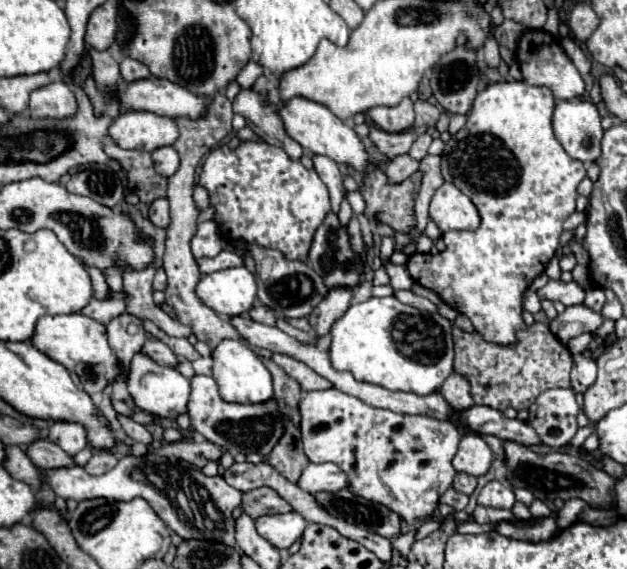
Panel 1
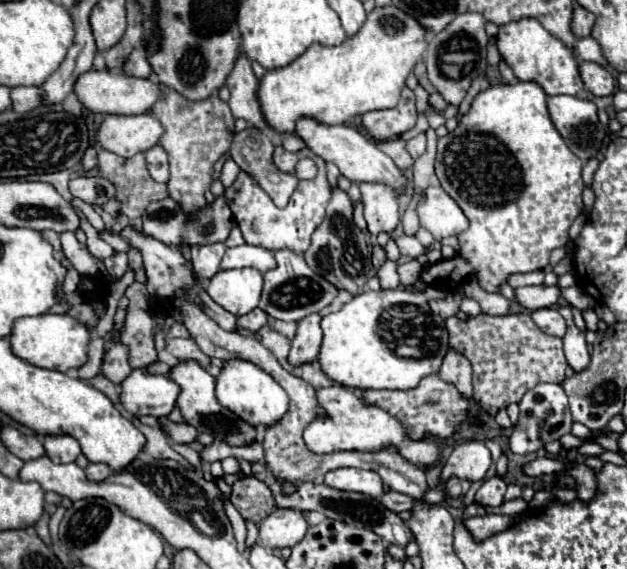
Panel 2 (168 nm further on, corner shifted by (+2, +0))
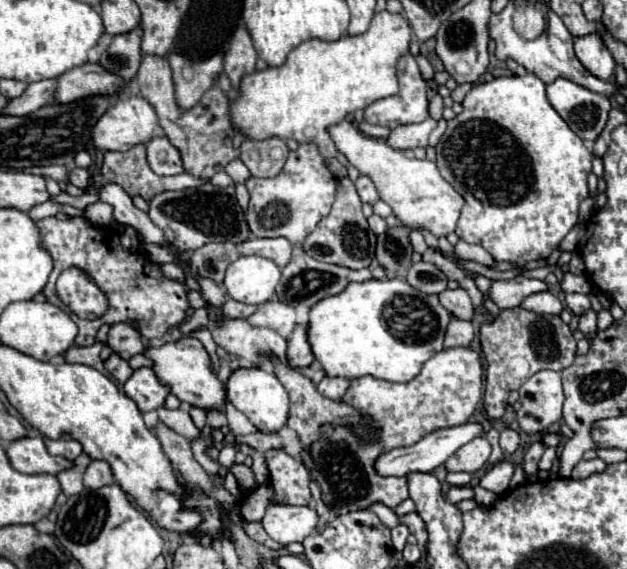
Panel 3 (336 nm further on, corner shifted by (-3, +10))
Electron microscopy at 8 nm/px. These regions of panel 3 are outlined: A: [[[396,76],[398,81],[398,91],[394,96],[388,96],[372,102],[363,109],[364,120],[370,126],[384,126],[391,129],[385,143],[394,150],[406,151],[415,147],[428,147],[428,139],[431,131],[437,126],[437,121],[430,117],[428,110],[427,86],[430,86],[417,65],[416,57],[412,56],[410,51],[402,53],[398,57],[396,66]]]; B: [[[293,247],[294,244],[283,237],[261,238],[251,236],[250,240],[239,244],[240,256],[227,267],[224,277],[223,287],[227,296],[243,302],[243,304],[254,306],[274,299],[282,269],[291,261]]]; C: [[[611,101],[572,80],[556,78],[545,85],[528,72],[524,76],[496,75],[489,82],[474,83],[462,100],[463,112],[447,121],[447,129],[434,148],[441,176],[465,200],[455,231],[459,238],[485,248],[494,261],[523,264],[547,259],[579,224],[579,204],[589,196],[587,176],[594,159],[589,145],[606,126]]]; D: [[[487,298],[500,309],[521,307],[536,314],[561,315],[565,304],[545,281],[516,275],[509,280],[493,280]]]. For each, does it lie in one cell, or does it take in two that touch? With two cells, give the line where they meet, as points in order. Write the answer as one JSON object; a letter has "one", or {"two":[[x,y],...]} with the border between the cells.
{"A":{"two":[[429,117],[413,123],[396,125],[391,129]]},"B":{"two":[[240,255],[254,254],[268,257],[281,269]]},"C":{"two":[[546,85],[545,94],[552,108],[589,144]]},"D":{"two":[[550,289],[531,293],[519,306]]}}

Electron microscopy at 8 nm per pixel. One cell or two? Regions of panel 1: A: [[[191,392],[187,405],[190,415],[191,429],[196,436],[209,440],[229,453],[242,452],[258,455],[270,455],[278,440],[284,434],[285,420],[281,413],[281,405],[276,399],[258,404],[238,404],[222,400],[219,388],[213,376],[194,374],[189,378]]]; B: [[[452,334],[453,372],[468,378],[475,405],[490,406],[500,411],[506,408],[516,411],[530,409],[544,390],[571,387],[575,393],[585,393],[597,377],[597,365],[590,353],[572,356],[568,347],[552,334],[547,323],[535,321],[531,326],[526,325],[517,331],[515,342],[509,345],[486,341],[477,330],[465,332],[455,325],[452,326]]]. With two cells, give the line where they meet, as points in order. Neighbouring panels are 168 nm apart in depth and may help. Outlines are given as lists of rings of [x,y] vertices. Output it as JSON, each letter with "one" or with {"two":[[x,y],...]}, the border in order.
{"A":"one","B":{"two":[[573,356],[569,379],[571,386]]}}

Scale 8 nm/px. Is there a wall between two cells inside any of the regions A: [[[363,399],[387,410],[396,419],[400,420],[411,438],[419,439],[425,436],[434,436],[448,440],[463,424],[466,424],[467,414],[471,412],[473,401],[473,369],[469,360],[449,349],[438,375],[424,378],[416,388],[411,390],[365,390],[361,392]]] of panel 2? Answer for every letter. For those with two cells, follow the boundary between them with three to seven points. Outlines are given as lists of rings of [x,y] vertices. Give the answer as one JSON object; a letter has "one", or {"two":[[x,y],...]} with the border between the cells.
{"A":{"two":[[437,376],[450,383],[470,403]]}}

